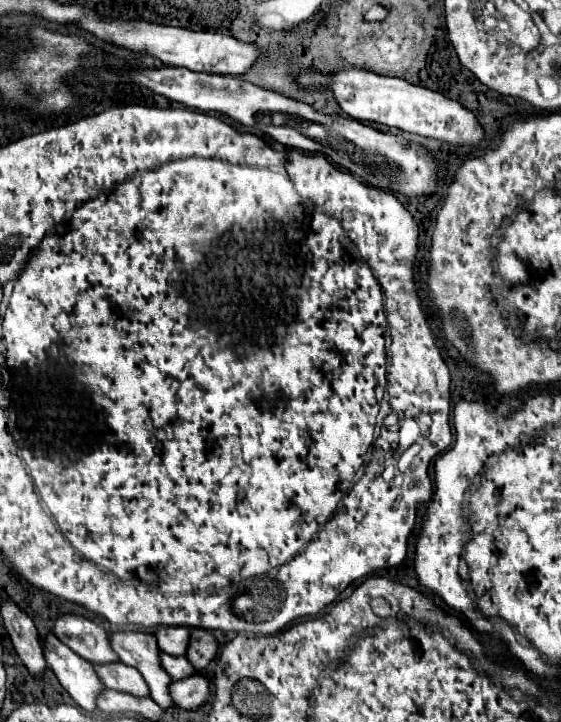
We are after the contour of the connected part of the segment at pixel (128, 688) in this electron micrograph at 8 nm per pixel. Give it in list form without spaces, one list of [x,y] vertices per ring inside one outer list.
[[[109,663],[109,665],[95,665],[97,675],[105,683],[107,689],[113,691],[125,691],[129,695],[145,697],[149,695],[149,687],[143,681],[141,673],[129,665],[123,663]]]

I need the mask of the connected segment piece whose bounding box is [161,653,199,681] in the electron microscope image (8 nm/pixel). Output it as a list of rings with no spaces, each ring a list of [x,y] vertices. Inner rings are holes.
[[[161,653],[161,665],[163,665],[163,669],[165,669],[175,681],[199,673],[185,657],[173,657],[173,655],[167,655],[167,653]]]

